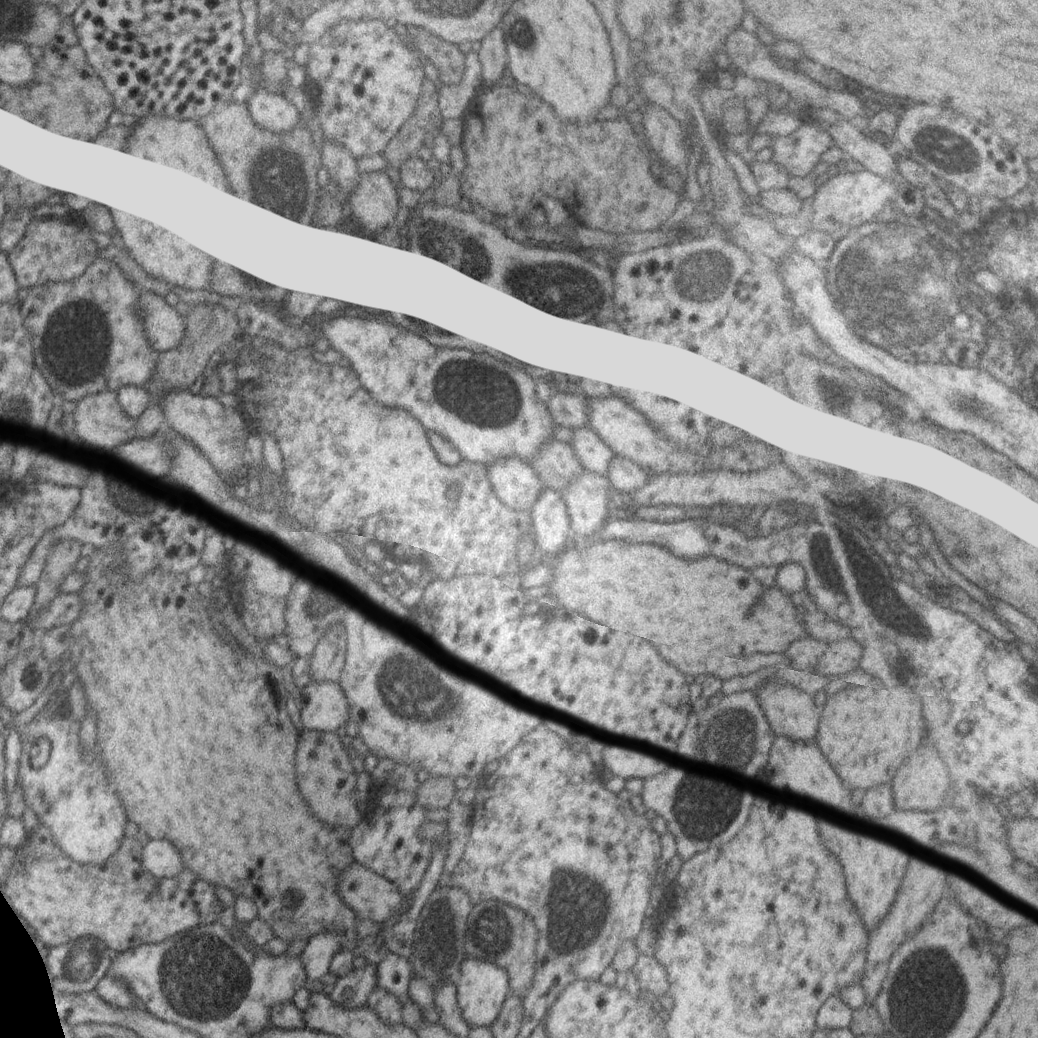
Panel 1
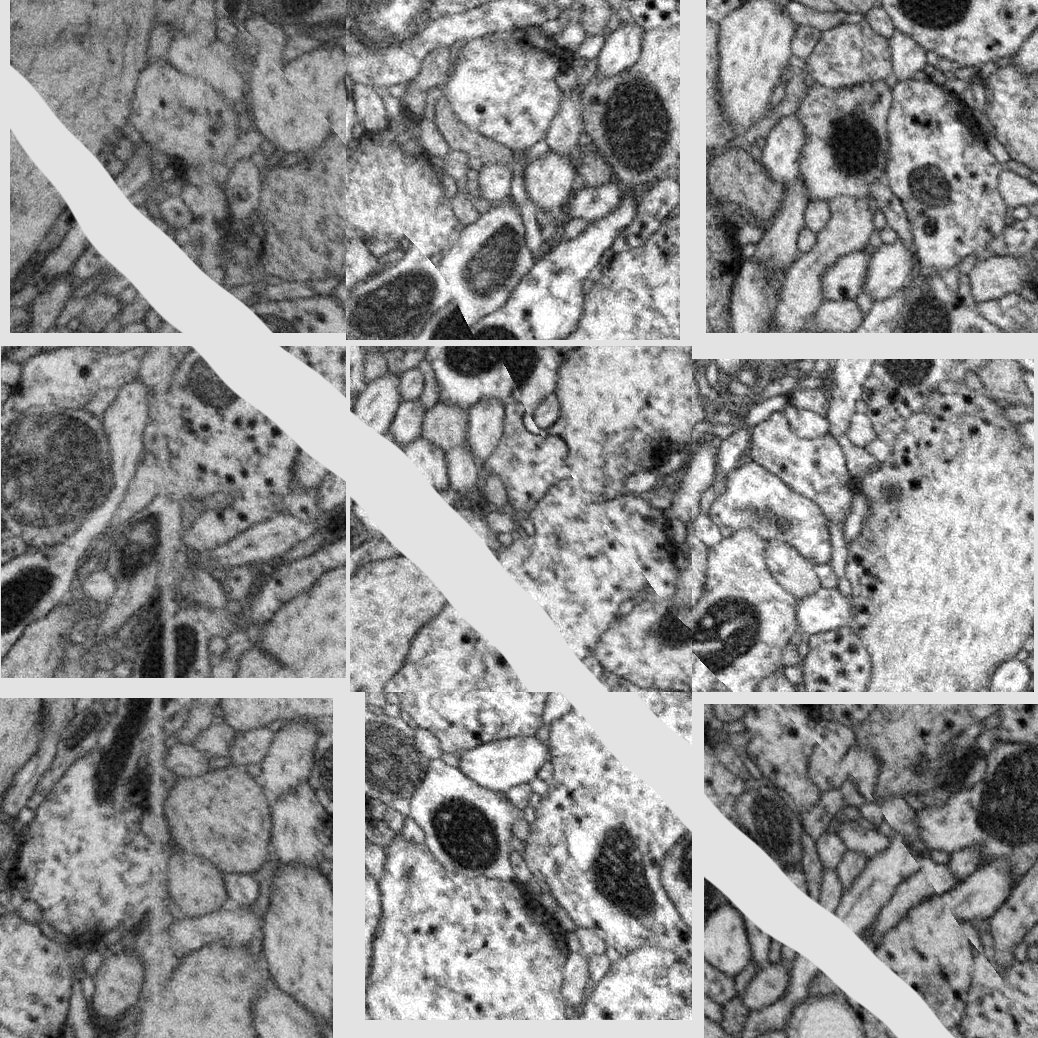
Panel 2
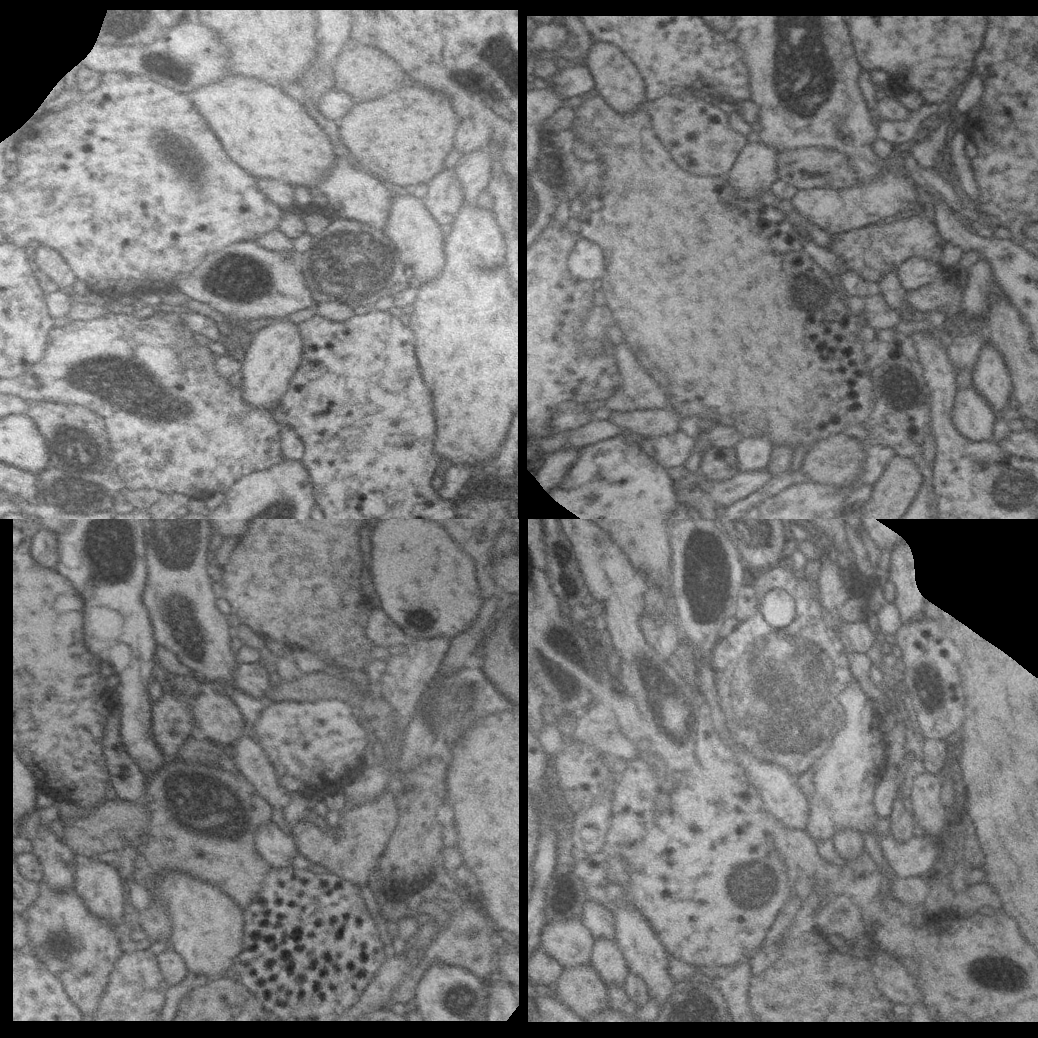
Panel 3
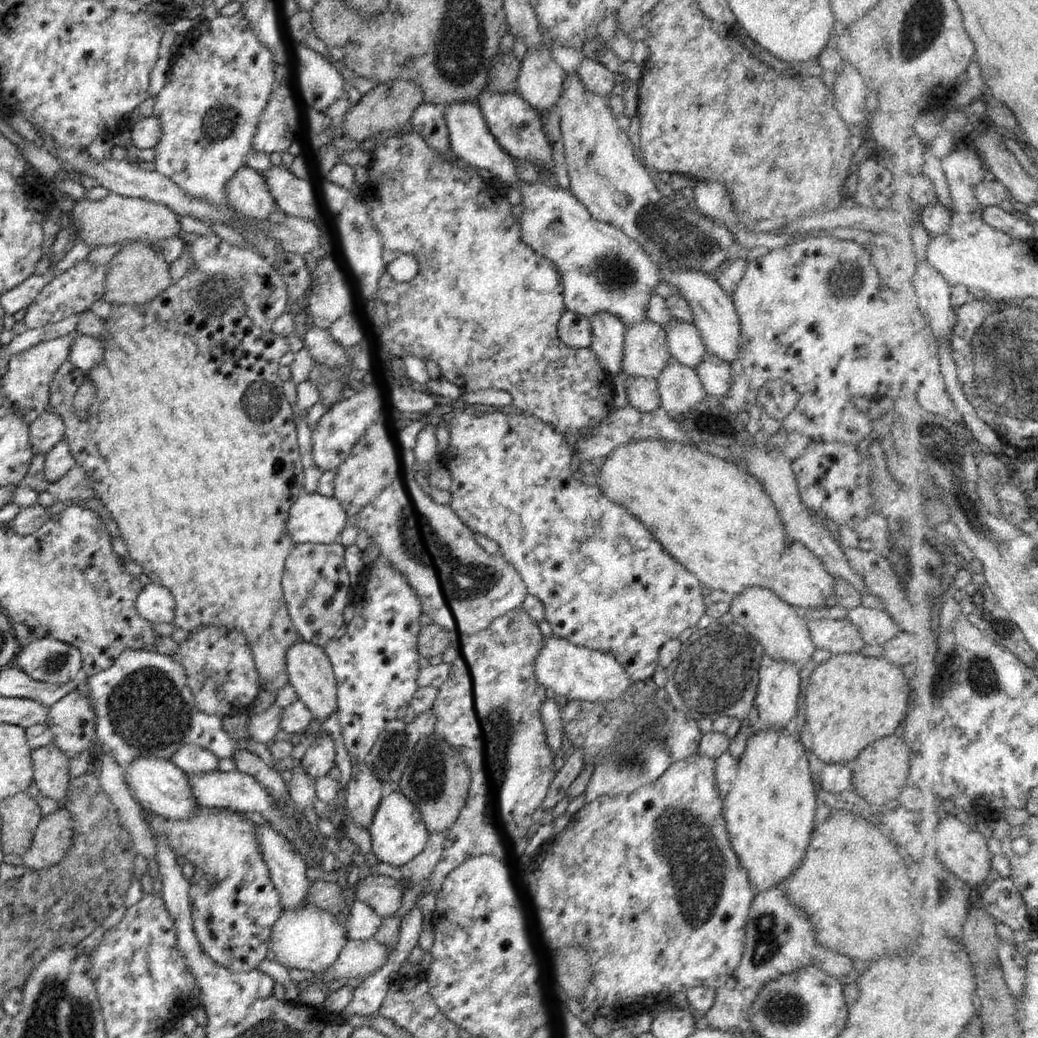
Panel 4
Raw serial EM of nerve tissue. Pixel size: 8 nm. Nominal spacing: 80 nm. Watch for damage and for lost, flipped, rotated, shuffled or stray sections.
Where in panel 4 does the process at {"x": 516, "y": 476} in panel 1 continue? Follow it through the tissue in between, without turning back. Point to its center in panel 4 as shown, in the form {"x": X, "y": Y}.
{"x": 608, "y": 333}

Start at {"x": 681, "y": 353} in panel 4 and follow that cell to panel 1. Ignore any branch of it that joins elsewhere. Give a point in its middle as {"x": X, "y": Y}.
{"x": 594, "y": 455}

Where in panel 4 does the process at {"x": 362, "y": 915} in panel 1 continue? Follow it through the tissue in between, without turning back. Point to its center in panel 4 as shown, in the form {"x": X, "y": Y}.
{"x": 309, "y": 669}

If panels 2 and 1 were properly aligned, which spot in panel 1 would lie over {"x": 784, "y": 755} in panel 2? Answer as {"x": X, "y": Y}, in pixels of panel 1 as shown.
{"x": 405, "y": 865}

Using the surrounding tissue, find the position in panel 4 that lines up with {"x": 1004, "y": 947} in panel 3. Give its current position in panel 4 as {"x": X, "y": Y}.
{"x": 946, "y": 37}

